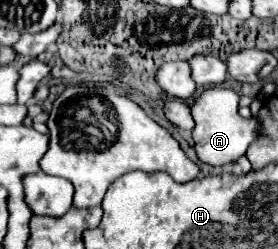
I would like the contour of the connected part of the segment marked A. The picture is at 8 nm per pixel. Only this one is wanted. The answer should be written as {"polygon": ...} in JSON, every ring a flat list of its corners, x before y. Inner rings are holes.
{"polygon":[[210,87,192,105,192,115,196,121,196,127,192,131,192,137,196,143,194,149,202,163,212,165,212,167,234,163,238,157,246,155,250,143,260,137,260,125,256,127,256,119,240,117,238,99,240,97,232,89]]}

